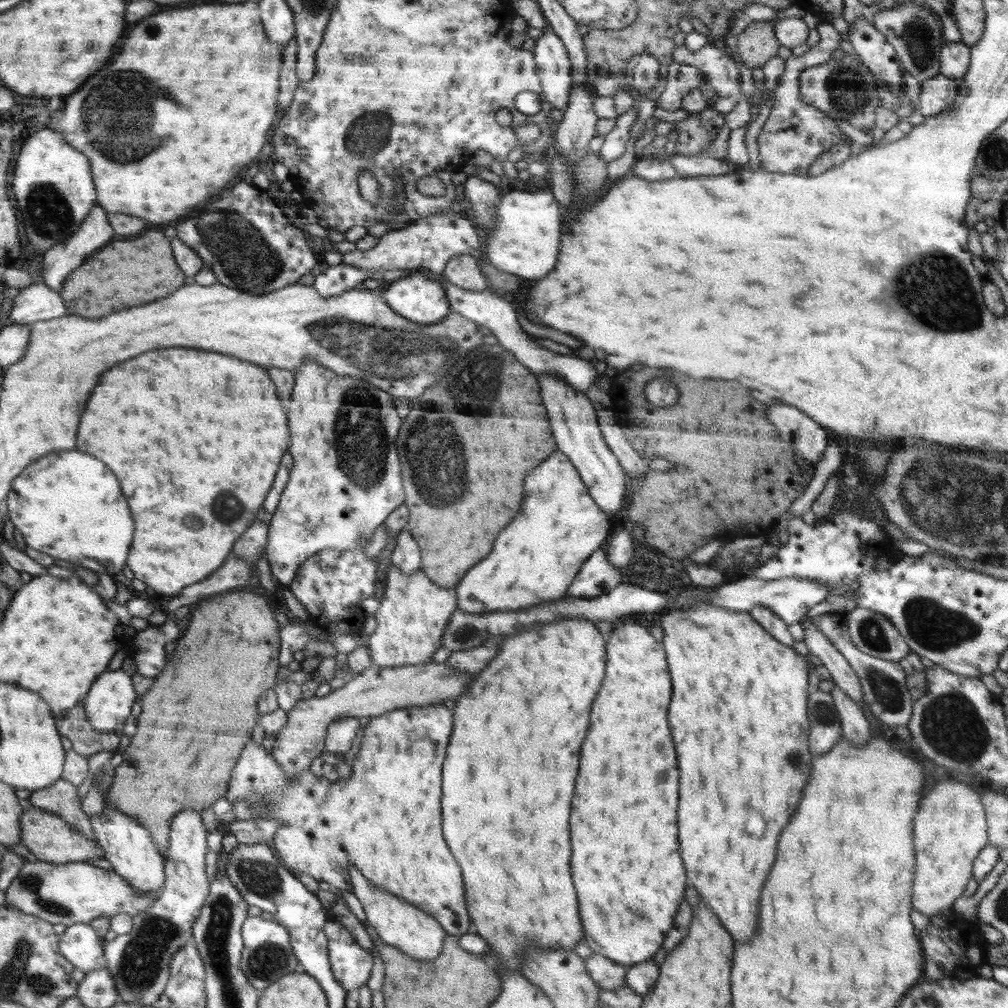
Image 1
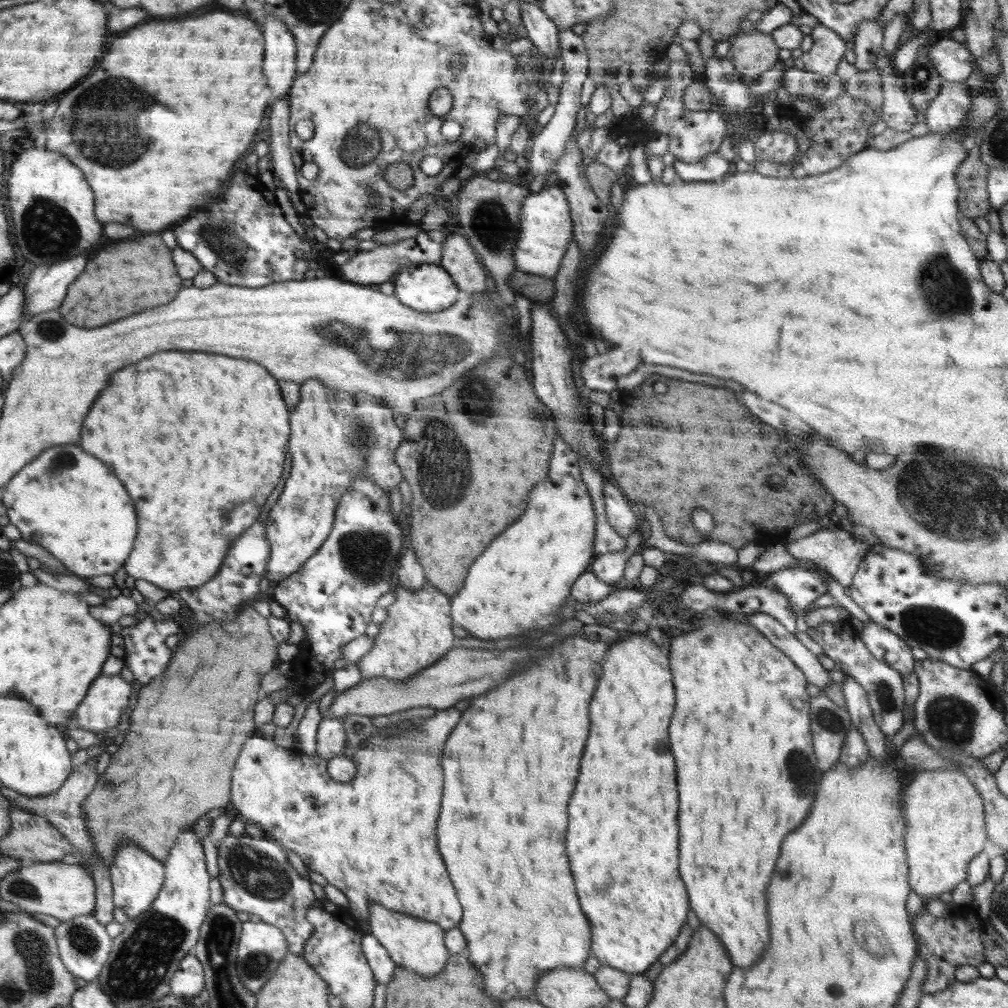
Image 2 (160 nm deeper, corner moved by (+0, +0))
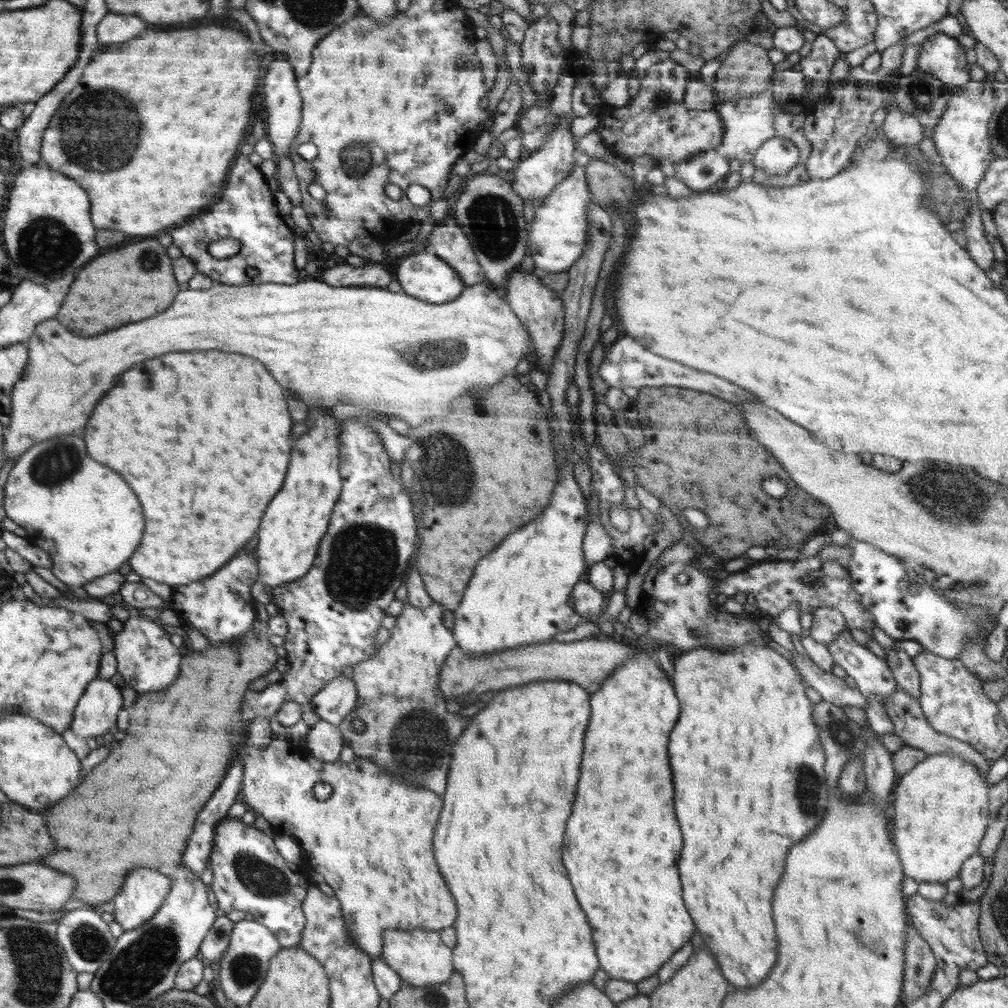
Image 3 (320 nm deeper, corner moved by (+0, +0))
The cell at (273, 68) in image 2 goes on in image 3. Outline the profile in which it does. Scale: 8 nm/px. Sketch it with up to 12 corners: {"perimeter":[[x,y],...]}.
{"perimeter":[[268,51],[263,82],[274,159],[289,154],[303,100],[294,68]]}

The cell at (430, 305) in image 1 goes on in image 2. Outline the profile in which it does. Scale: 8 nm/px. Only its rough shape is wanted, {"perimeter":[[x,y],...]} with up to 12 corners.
{"perimeter":[[441,265],[397,273],[399,302],[423,313],[456,304],[460,288]]}

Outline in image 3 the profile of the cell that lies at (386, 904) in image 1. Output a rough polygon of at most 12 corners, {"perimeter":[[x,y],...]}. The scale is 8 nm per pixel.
{"perimeter":[[389,928],[381,958],[412,986],[444,984],[452,948],[425,928]]}

